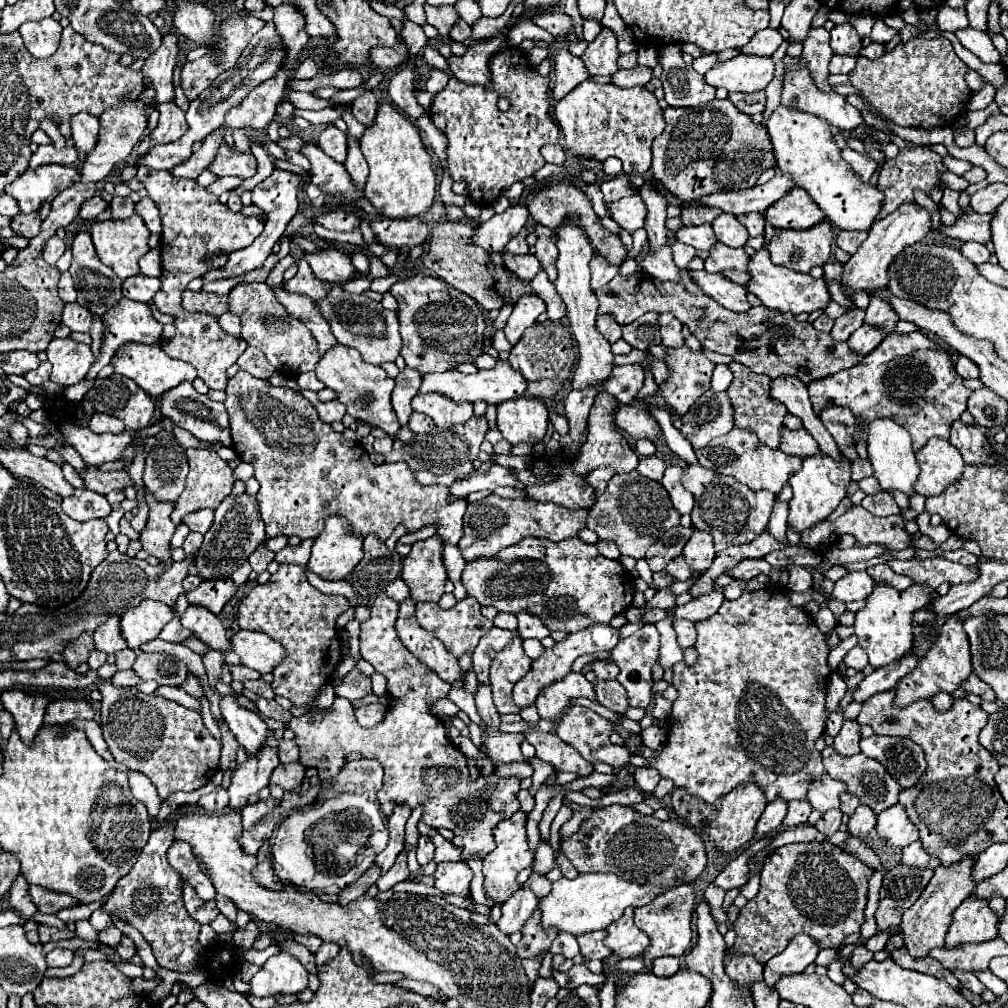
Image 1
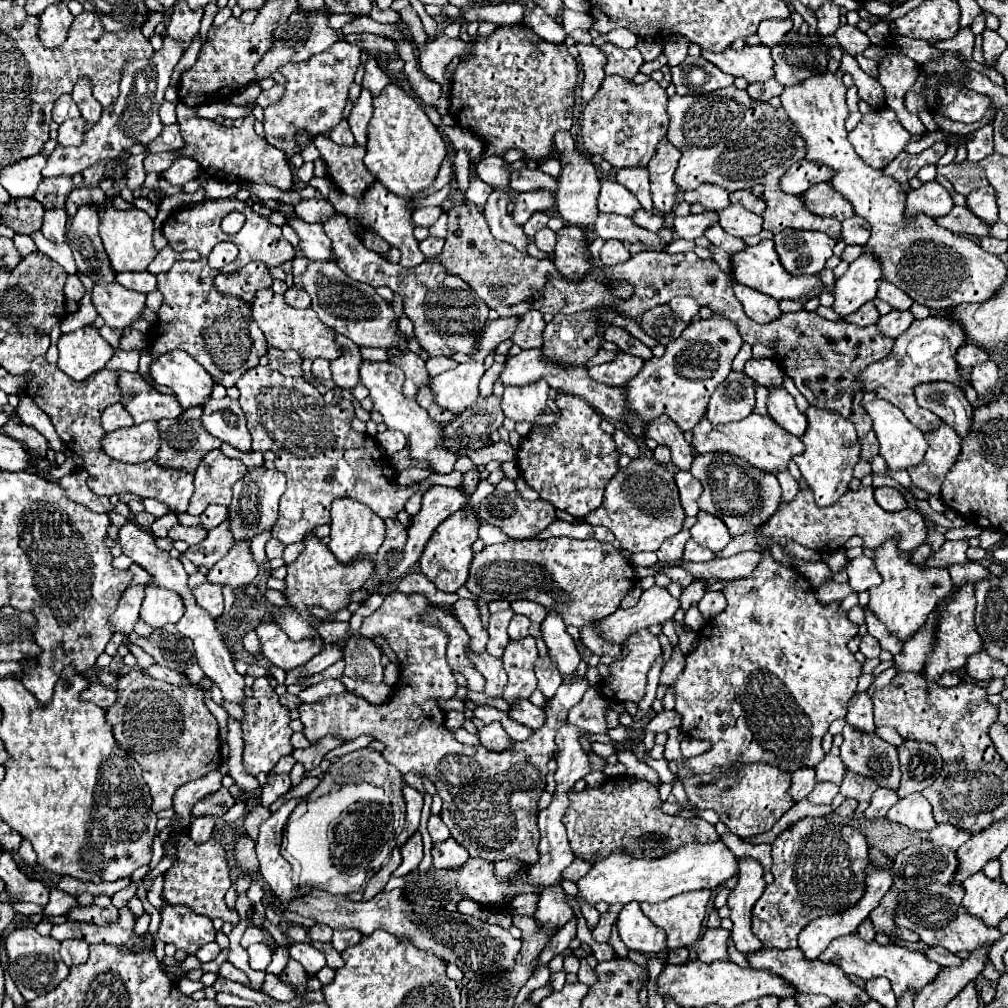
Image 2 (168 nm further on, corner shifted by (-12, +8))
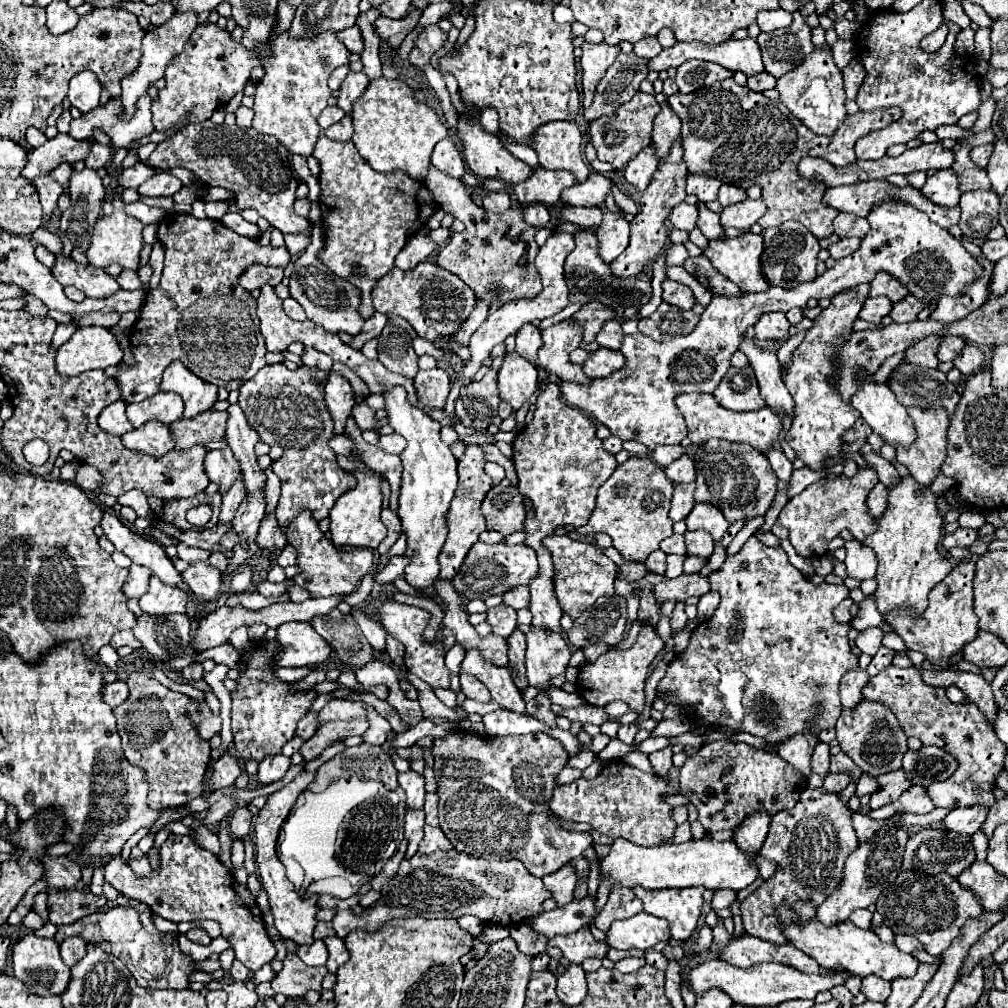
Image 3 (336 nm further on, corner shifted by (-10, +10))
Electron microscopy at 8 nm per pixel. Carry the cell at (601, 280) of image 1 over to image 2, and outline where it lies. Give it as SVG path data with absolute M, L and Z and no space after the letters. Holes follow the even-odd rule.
M606 240L602 250L600 250L600 260L604 266L614 266L620 262L626 262L630 258L628 248L624 246L624 242L616 242L616 240Z

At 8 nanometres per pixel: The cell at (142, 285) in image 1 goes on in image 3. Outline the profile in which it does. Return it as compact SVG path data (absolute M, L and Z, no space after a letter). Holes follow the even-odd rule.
M122 270L116 280L124 290L140 290L142 288L142 280L136 270Z

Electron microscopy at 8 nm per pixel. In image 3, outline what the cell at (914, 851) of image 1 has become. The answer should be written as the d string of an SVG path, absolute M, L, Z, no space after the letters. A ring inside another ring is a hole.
M954 808L942 820L942 826L950 832L972 836L982 826L982 820L986 820L986 812L988 808Z

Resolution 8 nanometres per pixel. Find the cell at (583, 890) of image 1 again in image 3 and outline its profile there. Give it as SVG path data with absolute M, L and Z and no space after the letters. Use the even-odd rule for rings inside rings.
M624 838L614 840L610 854L600 860L600 880L608 878L610 884L620 884L626 888L642 886L646 890L662 890L662 888L690 888L704 886L708 890L732 888L742 890L750 886L758 876L758 868L754 858L748 858L738 846L716 840L690 840L684 844L660 844L652 848L644 848L632 844Z

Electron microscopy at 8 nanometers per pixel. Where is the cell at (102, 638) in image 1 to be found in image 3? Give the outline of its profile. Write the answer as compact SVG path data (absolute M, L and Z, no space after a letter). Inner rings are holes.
M132 564L130 566L130 574L122 586L122 592L126 596L126 600L132 600L132 598L140 598L146 588L148 588L148 580L150 580L150 570L148 568L140 568L138 564Z

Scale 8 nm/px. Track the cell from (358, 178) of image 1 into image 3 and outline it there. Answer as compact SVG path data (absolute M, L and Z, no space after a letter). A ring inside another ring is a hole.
M350 72L346 76L346 80L342 82L340 88L340 96L338 96L338 106L346 112L352 114L352 104L358 100L358 96L364 94L364 90L368 88L368 78L364 72Z

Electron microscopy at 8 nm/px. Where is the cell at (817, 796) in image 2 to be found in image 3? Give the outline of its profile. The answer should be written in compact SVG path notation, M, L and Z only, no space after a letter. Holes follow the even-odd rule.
M840 772L840 774L828 774L828 776L824 778L822 790L824 790L824 792L830 792L830 794L838 794L842 788L848 786L848 782L850 782L850 778L848 778L848 774L844 774L844 772Z

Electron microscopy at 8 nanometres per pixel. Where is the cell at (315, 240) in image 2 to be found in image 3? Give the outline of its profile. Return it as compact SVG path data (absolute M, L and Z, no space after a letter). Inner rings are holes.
M212 120L186 124L172 138L158 142L146 164L154 168L180 166L194 172L208 186L234 190L240 208L256 208L262 218L284 234L304 232L310 228L310 220L296 216L292 208L298 180L294 178L286 148L282 148L278 140L272 140L272 136L262 136L254 128L230 128L226 124L218 126Z

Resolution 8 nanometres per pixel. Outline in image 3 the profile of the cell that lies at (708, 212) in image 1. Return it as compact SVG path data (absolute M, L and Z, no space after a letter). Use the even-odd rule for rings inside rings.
M688 176L686 192L694 194L700 202L712 202L712 200L718 198L720 186L722 184L716 178L710 178L710 176Z

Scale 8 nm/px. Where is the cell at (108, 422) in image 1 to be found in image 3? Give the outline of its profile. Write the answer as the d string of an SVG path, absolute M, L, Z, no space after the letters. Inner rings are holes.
M118 400L118 402L110 404L110 406L106 406L106 408L100 412L100 416L98 416L98 426L100 426L104 432L112 434L112 436L122 436L122 434L130 432L134 426L132 426L130 420L126 418L124 408L126 408L126 402L124 402L124 400Z

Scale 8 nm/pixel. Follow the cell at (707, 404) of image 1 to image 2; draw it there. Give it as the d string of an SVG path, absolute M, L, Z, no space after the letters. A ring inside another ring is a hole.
M730 372L728 378L714 390L710 396L706 416L712 424L738 422L750 416L756 404L754 398L754 380L744 372Z

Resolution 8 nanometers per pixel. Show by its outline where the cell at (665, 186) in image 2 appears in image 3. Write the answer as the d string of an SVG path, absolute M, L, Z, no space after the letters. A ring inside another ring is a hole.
M664 104L662 112L654 120L654 132L652 132L654 156L660 162L666 160L678 138L680 138L680 120L678 120L678 116L674 116L672 108L668 104Z

